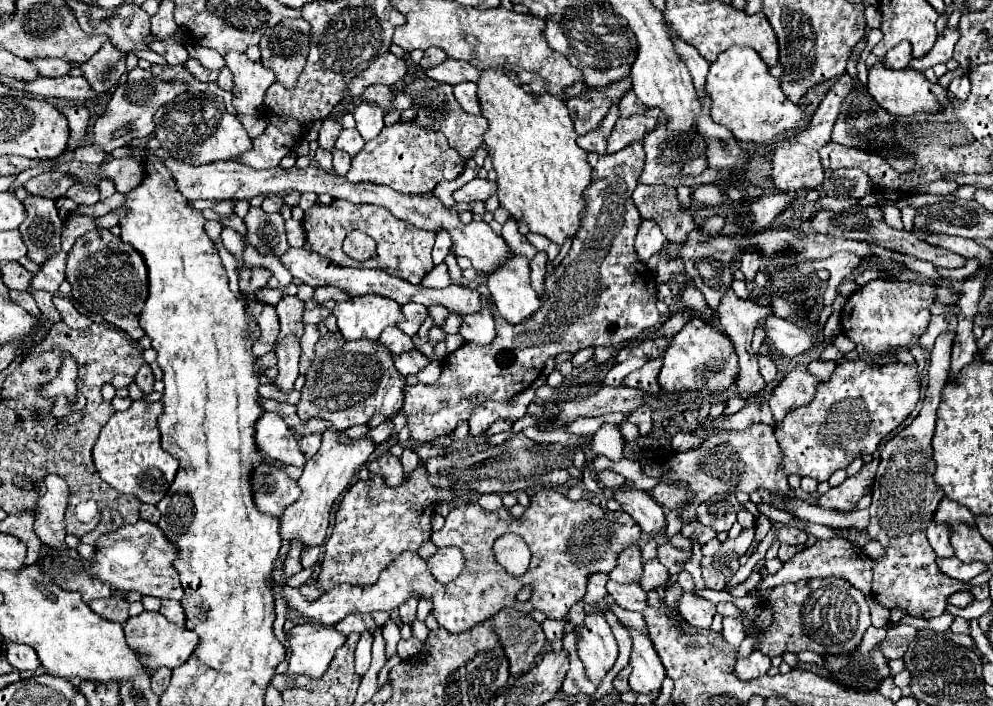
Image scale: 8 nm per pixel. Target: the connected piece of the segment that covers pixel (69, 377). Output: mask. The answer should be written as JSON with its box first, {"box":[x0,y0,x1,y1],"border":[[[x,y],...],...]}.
{"box":[42,353,76,401],"border":[[[64,353],[64,361],[58,377],[42,387],[44,397],[56,397],[60,393],[64,393],[70,401],[74,401],[76,397],[76,361],[68,353]]]}

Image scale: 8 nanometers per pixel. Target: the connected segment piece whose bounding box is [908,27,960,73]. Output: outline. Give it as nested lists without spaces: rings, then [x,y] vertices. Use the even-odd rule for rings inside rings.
[[[946,27],[944,33],[938,35],[936,43],[934,43],[934,49],[928,51],[928,55],[920,57],[920,59],[912,59],[908,63],[908,67],[924,73],[928,67],[934,67],[938,63],[946,63],[948,59],[952,59],[952,51],[954,51],[954,45],[956,41],[960,39],[960,29],[952,29],[952,27]]]

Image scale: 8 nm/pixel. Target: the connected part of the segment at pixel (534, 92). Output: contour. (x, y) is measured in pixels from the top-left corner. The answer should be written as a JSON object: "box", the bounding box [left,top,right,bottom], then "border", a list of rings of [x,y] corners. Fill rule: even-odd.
{"box":[478,67,592,245],"border":[[[520,67],[482,71],[478,99],[482,115],[488,121],[482,139],[498,173],[500,205],[506,207],[516,221],[526,221],[530,233],[544,235],[562,245],[562,241],[574,237],[580,227],[580,213],[584,211],[582,191],[592,181],[592,167],[586,161],[586,151],[576,145],[578,135],[566,103],[548,93],[538,73]],[[508,71],[514,71],[518,79],[510,79]],[[522,85],[528,85],[530,91],[524,91]]]}

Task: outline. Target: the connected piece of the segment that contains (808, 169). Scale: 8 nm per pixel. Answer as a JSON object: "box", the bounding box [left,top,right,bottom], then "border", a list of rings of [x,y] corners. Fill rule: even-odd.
{"box":[772,73,852,193],"border":[[[844,73],[834,85],[832,89],[826,93],[826,97],[822,99],[822,103],[818,105],[812,121],[810,121],[810,127],[780,143],[776,149],[774,149],[774,157],[772,157],[772,181],[776,185],[778,191],[786,193],[786,191],[802,191],[802,189],[816,189],[818,185],[822,185],[822,179],[824,179],[824,167],[820,165],[820,157],[818,157],[818,151],[830,143],[830,133],[832,133],[832,127],[834,127],[834,121],[840,113],[840,105],[844,101],[844,97],[850,93],[852,89],[852,77],[848,73]]]}

